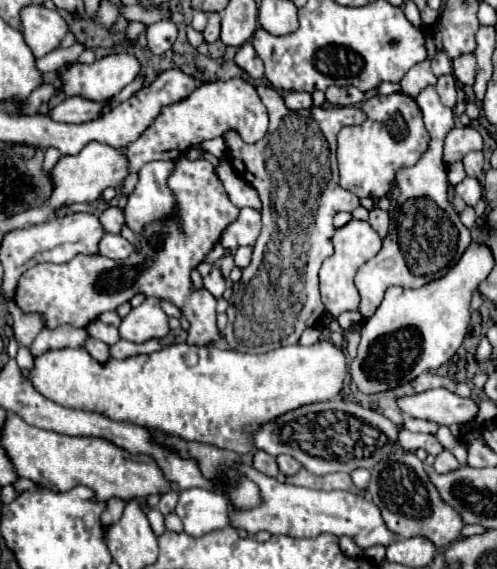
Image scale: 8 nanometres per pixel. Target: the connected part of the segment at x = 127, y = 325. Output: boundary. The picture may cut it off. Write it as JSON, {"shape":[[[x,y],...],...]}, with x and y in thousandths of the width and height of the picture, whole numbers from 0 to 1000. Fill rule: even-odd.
{"shape":[[[294,524],[278,541],[266,541],[241,569],[241,591],[262,601],[330,594],[338,580],[338,555],[314,524]]]}

